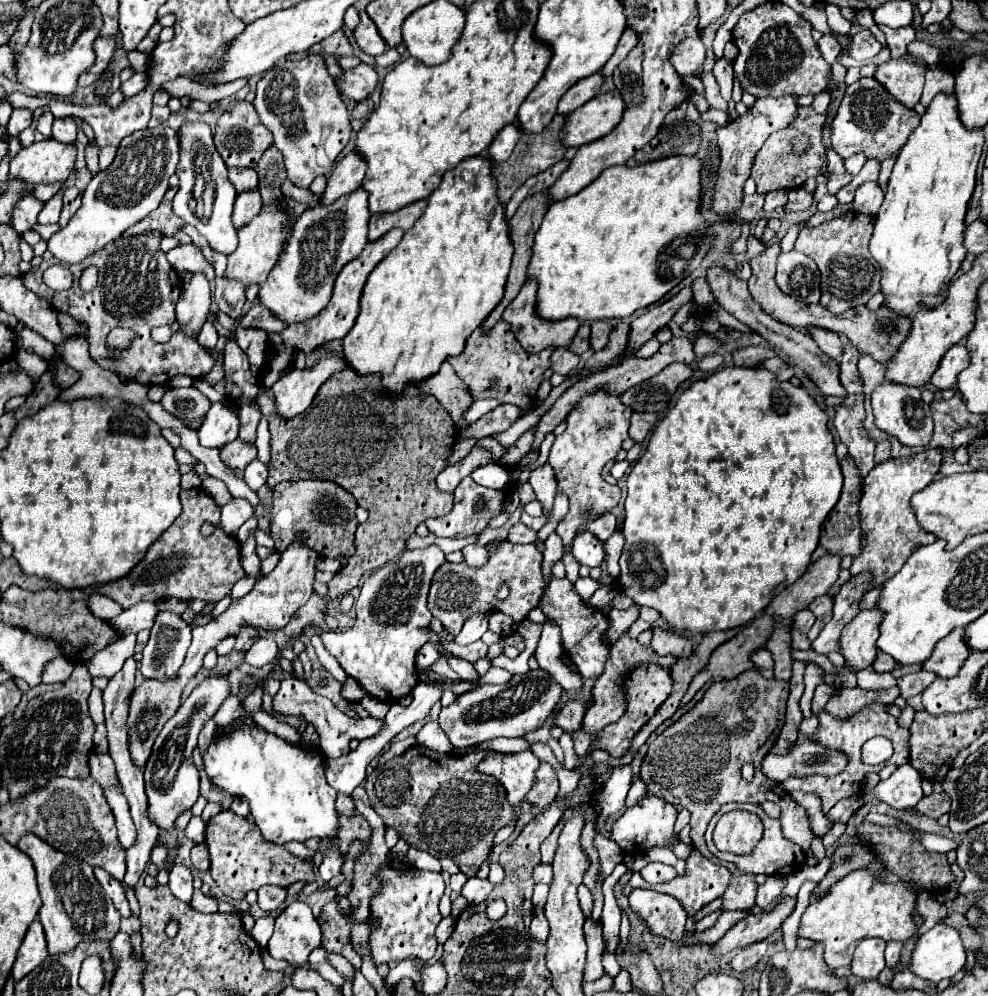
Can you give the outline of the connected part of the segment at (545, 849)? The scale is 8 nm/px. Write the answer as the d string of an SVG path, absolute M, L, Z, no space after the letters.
M560 820L556 824L556 828L552 830L552 834L542 842L542 862L553 862L554 854L556 854L556 842L558 842L562 828L564 828L564 820Z

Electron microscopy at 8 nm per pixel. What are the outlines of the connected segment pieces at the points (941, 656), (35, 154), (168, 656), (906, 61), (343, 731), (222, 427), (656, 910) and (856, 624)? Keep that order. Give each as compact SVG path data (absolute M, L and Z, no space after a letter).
M952 630L948 638L942 638L938 642L932 656L924 662L924 670L936 672L942 678L956 676L970 652L972 650L968 650L968 644L964 642L964 630Z
M46 138L28 148L20 148L20 152L10 160L10 176L22 178L28 190L32 190L42 182L64 182L74 168L74 162L76 144Z
M160 612L152 626L150 642L142 652L140 672L146 678L172 678L184 662L192 642L192 628L178 614Z
M906 52L902 58L896 60L892 58L886 64L878 66L874 76L878 82L882 82L888 88L888 92L896 100L906 104L908 108L914 108L914 104L922 96L924 74L926 74L926 66L918 66L918 64L924 62L912 56L910 52Z
M286 678L282 680L282 690L274 696L274 712L288 714L288 716L304 716L306 722L314 724L318 736L320 736L320 750L326 754L326 758L340 758L346 752L350 752L352 740L364 740L372 734L384 730L384 722L378 718L352 718L344 712L340 712L328 698L316 694L304 680L298 678Z
M214 402L206 414L206 420L198 428L200 444L208 448L222 448L238 436L240 418L234 402Z
M632 890L628 900L654 934L670 940L678 940L682 936L688 914L676 898L654 890Z
M860 610L860 614L842 630L840 648L846 664L850 664L854 670L862 670L874 662L880 618L884 618L882 610Z

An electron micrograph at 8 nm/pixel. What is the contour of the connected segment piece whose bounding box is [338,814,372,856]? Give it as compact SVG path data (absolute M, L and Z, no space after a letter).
M356 814L354 818L344 818L344 816L340 816L338 840L340 840L340 850L342 850L344 856L346 856L346 852L348 852L348 844L350 844L354 838L360 838L360 840L364 840L364 842L368 844L370 834L372 834L372 830L370 830L368 822L362 818L362 814Z

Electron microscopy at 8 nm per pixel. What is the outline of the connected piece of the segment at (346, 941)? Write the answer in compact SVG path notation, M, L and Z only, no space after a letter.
M330 900L324 908L322 914L318 918L318 922L322 924L322 946L328 952L336 952L342 954L344 958L348 958L348 962L354 968L360 968L360 956L352 946L350 940L350 930L352 930L352 920L340 912L338 908L338 900Z

